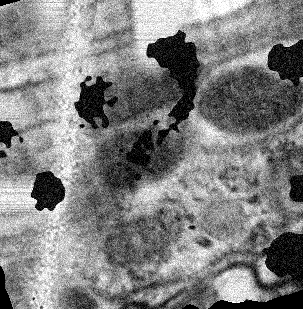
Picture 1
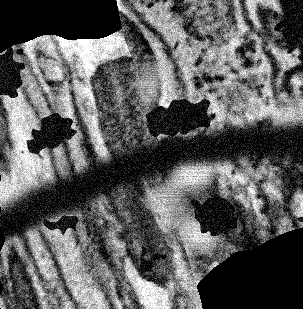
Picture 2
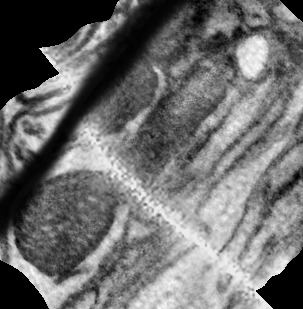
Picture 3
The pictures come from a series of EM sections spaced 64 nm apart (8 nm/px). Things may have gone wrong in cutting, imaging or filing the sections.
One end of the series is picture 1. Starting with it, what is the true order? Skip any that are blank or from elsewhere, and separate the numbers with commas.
1, 3, 2

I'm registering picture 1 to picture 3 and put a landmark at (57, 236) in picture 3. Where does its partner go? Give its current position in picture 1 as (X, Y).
(267, 88)

